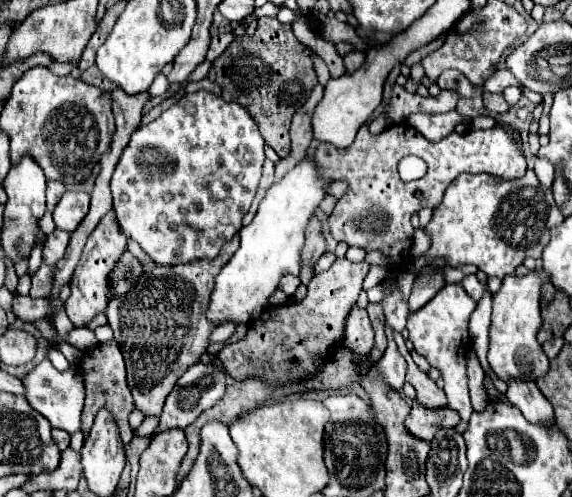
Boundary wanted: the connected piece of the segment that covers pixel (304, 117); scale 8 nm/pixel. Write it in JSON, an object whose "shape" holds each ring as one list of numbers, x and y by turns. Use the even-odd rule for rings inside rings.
{"shape":[[320,83,314,85,308,101,296,111,296,115,292,117,292,127,290,127,290,157,288,159,280,159,276,163,276,181,286,173,290,171,300,159,304,159,306,155,306,149,312,141,312,113,316,109,316,105,320,103,322,99,322,93,324,93,324,87]]}

